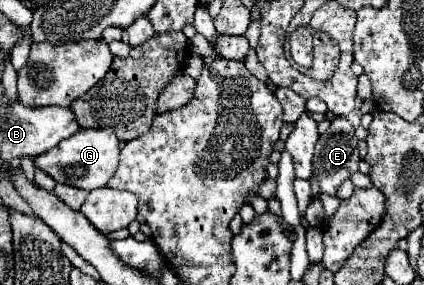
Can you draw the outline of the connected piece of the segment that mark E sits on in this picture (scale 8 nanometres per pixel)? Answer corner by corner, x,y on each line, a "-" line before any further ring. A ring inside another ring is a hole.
344,117
332,119
330,129
324,135
320,135
316,153
312,159
312,175
316,177
320,193
336,197
340,185
344,181
348,181
352,177
352,173
358,171
358,163
360,163
360,157
358,157
358,139
354,137
354,127

